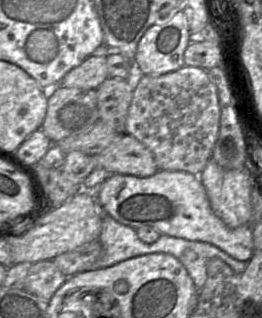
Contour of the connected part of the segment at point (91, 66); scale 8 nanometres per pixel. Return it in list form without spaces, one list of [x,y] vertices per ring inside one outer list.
[[[91,55],[72,68],[58,86],[67,88],[96,89],[108,78],[106,56]]]

